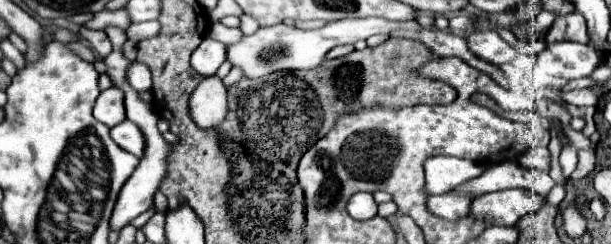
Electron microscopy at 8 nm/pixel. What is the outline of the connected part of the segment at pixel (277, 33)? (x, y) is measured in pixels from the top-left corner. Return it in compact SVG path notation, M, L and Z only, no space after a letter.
M366 17L366 19L342 19L324 25L322 29L316 31L302 31L292 25L272 25L272 27L260 27L252 35L244 35L238 43L232 43L226 47L226 59L230 61L232 67L242 69L242 75L248 79L258 79L266 77L274 71L296 71L296 69L314 69L318 67L326 53L344 43L356 43L358 39L368 39L370 35L386 33L390 35L392 31L406 29L406 31L422 31L424 27L418 25L418 21L388 21L384 17Z

